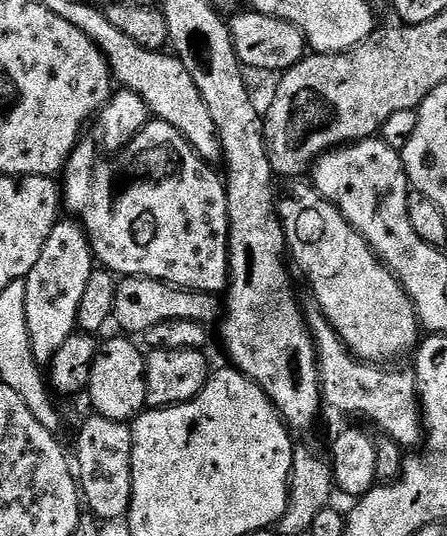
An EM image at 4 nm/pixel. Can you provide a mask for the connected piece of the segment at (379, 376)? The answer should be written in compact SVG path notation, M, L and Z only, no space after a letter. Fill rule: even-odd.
M321 319L318 322L311 332L317 346L324 404L337 413L350 413L353 417L375 421L398 446L413 445L416 441L418 444L423 437L423 410L416 376L397 369L401 367L382 367L359 360L345 348L345 342L328 321Z

